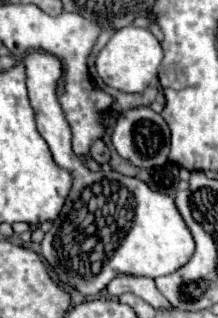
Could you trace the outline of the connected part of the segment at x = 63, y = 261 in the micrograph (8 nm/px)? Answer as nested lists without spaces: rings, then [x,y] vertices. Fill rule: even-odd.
[[[34,52],[22,58],[26,66],[26,84],[28,84],[28,96],[36,110],[36,126],[46,144],[50,146],[54,162],[70,172],[72,176],[72,188],[66,196],[64,208],[60,210],[60,216],[52,222],[52,228],[46,232],[40,250],[46,258],[48,266],[54,270],[60,284],[66,284],[70,288],[76,288],[84,296],[96,296],[100,294],[116,276],[146,276],[146,278],[158,278],[176,272],[182,268],[190,256],[194,254],[194,240],[190,230],[186,228],[180,212],[174,206],[174,200],[166,194],[150,190],[142,180],[128,178],[118,172],[110,172],[110,180],[102,172],[90,172],[84,162],[72,152],[72,134],[70,126],[62,114],[62,108],[56,100],[56,82],[62,76],[62,64],[56,56],[48,52]]]

